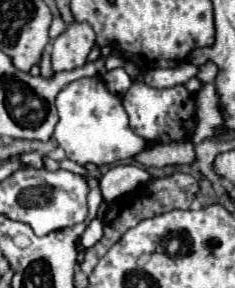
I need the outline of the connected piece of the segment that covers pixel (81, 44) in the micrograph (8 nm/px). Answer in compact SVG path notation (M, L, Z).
M72 22L52 42L52 68L54 72L74 70L86 64L86 56L96 46L96 34L88 22Z

